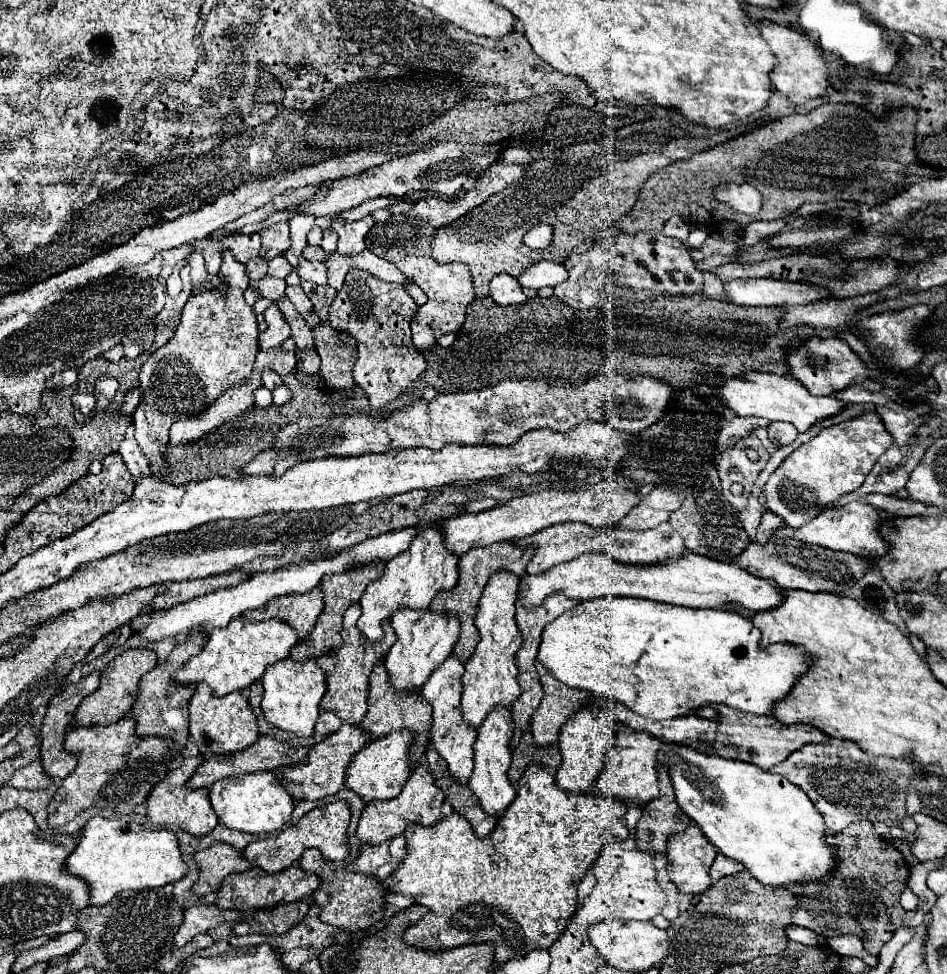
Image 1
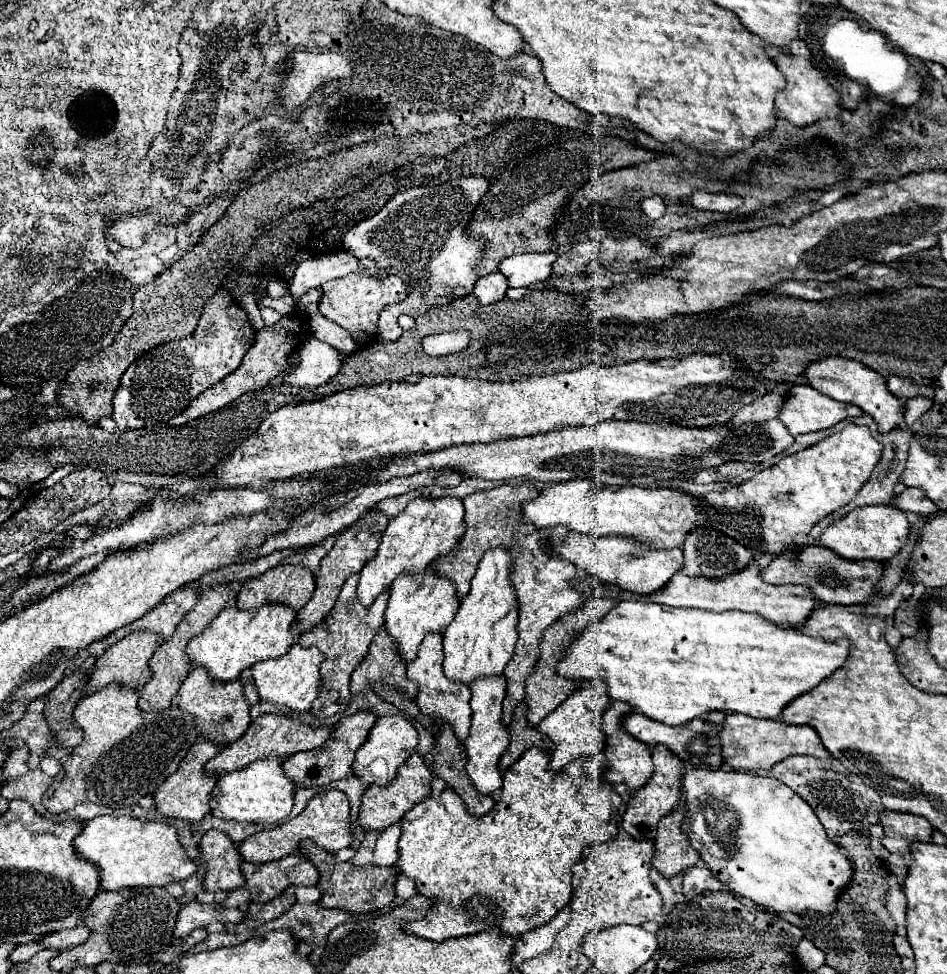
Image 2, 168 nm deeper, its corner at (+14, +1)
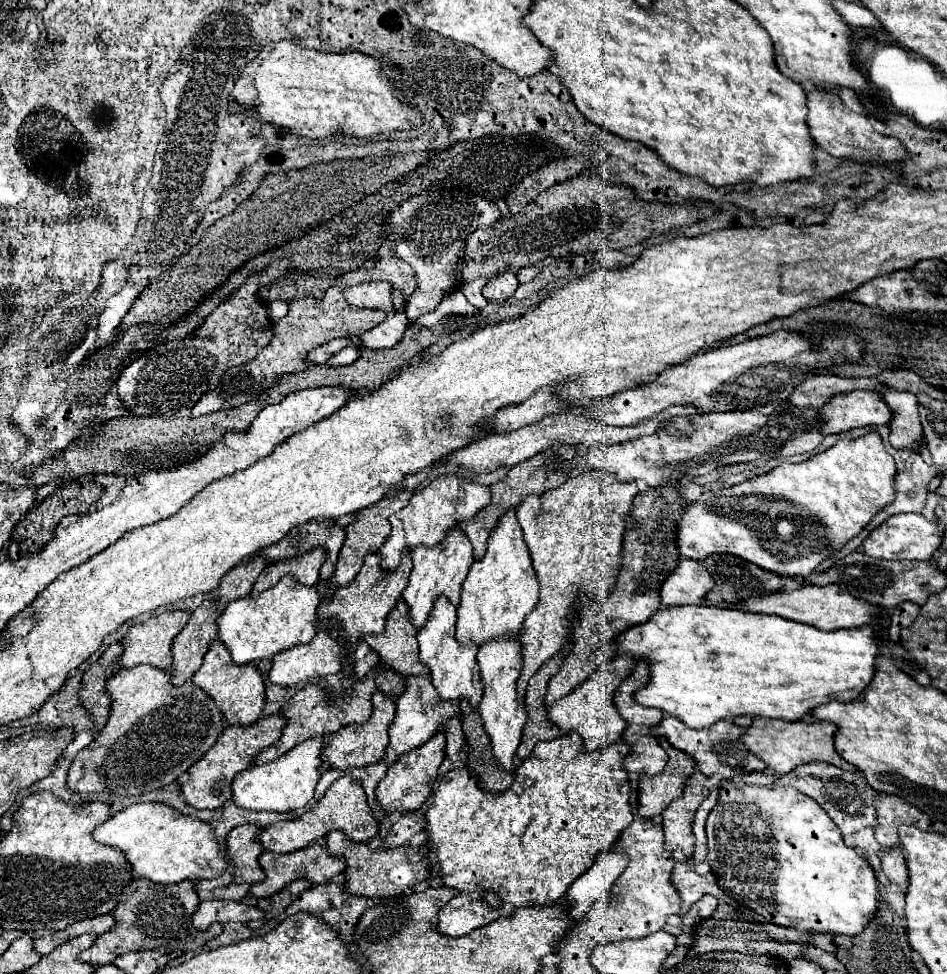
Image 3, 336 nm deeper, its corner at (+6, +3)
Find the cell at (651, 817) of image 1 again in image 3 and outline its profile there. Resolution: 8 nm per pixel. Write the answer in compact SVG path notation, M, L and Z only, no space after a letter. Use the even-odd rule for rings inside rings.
M668 746L666 754L668 754L668 764L664 768L666 772L654 778L640 780L638 814L642 818L658 820L660 814L668 808L668 804L680 798L680 794L684 794L684 782L694 772L694 760L688 754L676 750L674 746Z

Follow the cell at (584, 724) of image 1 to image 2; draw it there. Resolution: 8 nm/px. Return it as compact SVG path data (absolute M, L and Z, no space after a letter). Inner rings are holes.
M592 680L588 686L572 692L564 704L560 704L554 712L550 712L538 728L552 738L554 752L550 760L550 770L558 772L562 770L568 762L578 760L584 754L600 754L606 748L606 734L602 730L602 716L606 708L610 706L610 696L608 696L608 686L604 680Z

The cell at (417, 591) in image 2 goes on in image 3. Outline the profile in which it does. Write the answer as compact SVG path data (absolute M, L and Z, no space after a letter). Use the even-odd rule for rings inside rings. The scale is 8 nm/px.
M452 528L448 532L448 536L434 548L424 548L418 546L410 552L412 556L412 572L410 572L410 582L406 586L406 590L402 592L402 600L406 602L408 610L410 610L410 622L414 624L416 630L422 630L430 610L434 608L434 602L440 596L446 596L454 606L460 604L460 590L464 584L464 578L474 562L472 558L472 544L468 542L466 536L460 534L458 528Z

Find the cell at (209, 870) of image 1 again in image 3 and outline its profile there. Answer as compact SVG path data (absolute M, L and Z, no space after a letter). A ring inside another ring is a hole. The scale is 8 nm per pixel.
M254 824L236 826L226 836L226 856L234 866L234 884L254 884L264 878L258 864L262 846L258 840L260 828Z

